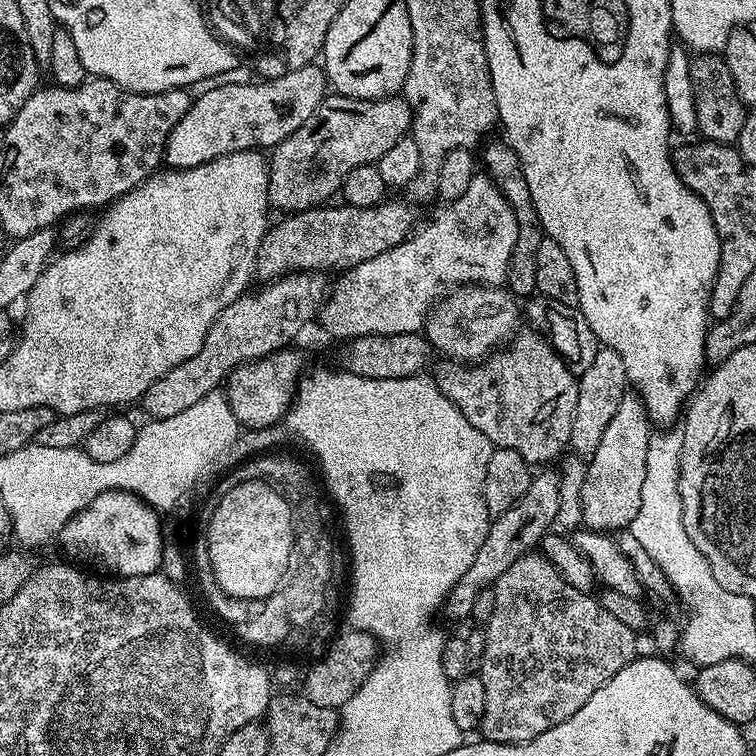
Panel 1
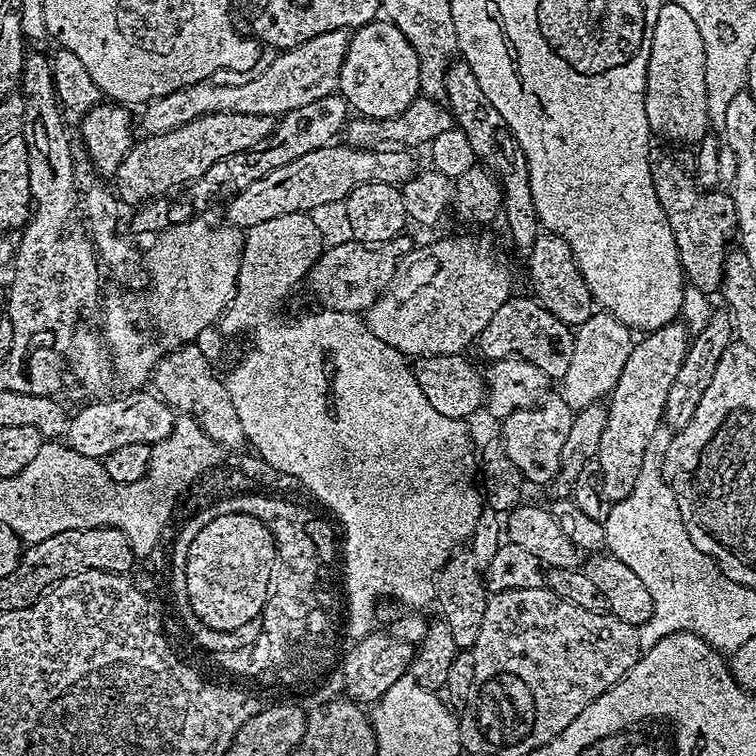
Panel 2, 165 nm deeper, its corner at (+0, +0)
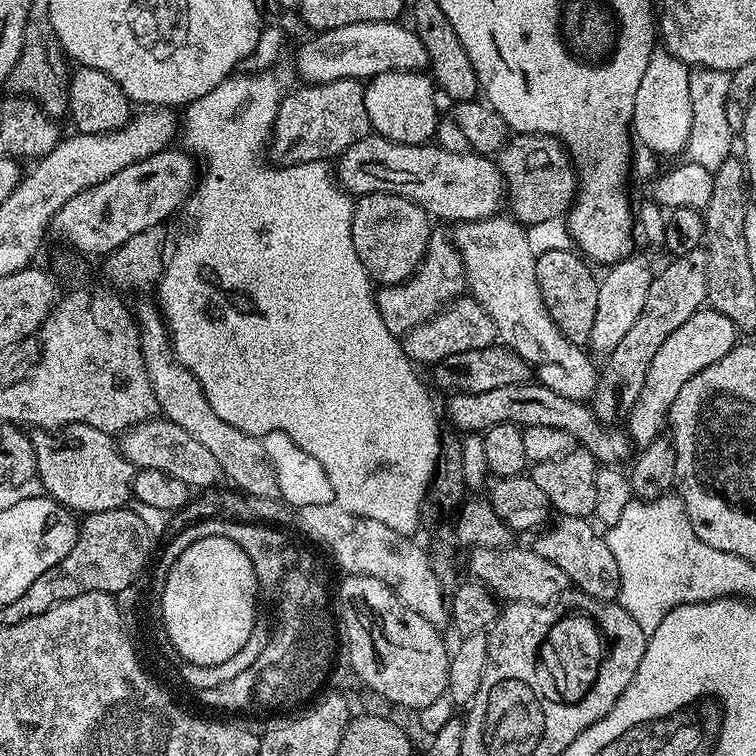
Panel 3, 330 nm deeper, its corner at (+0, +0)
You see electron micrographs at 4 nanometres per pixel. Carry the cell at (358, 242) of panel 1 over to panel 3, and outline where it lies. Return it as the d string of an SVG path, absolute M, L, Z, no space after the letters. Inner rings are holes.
M521 132L513 135L498 153L498 165L506 189L506 204L510 206L513 220L525 226L546 222L546 218L561 218L571 208L578 187L578 169L564 143L554 136L544 136L541 132Z

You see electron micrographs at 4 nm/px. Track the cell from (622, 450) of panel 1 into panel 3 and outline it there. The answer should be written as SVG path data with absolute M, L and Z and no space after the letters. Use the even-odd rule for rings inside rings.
M705 306L699 312L695 312L666 342L662 342L662 347L658 349L658 354L654 354L654 362L650 362L650 370L646 373L646 386L642 386L642 394L638 394L638 402L630 410L626 421L626 431L633 445L637 449L642 449L650 442L661 439L665 431L668 411L678 398L678 390L694 378L706 366L718 362L738 343L737 326L724 313L718 313L712 307Z

